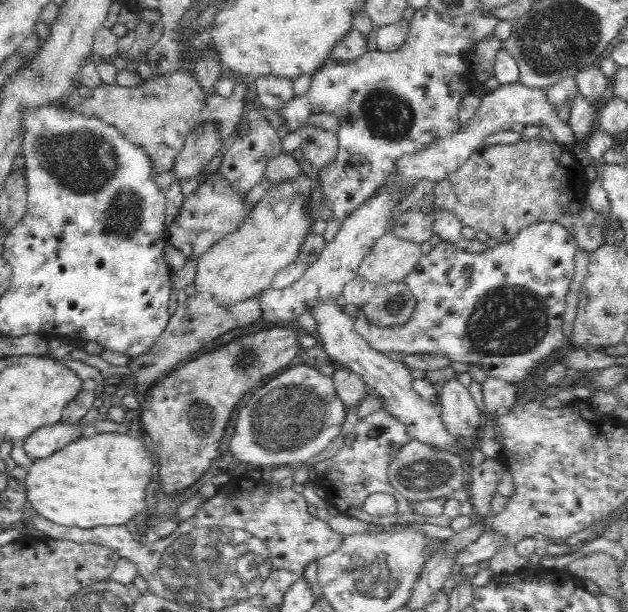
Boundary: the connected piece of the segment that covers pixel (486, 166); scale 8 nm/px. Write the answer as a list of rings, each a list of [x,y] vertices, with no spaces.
[[[537,136],[535,139],[522,140],[514,144],[492,145],[481,148],[480,152],[471,158],[466,158],[462,164],[453,170],[450,176],[438,181],[434,186],[434,202],[452,209],[462,223],[474,230],[486,232],[489,238],[498,242],[514,240],[521,230],[539,221],[556,222],[567,228],[577,242],[580,252],[592,252],[598,245],[608,239],[607,227],[611,221],[611,208],[594,210],[588,200],[588,185],[586,166],[578,160],[572,148],[558,144],[556,141],[544,141]]]

